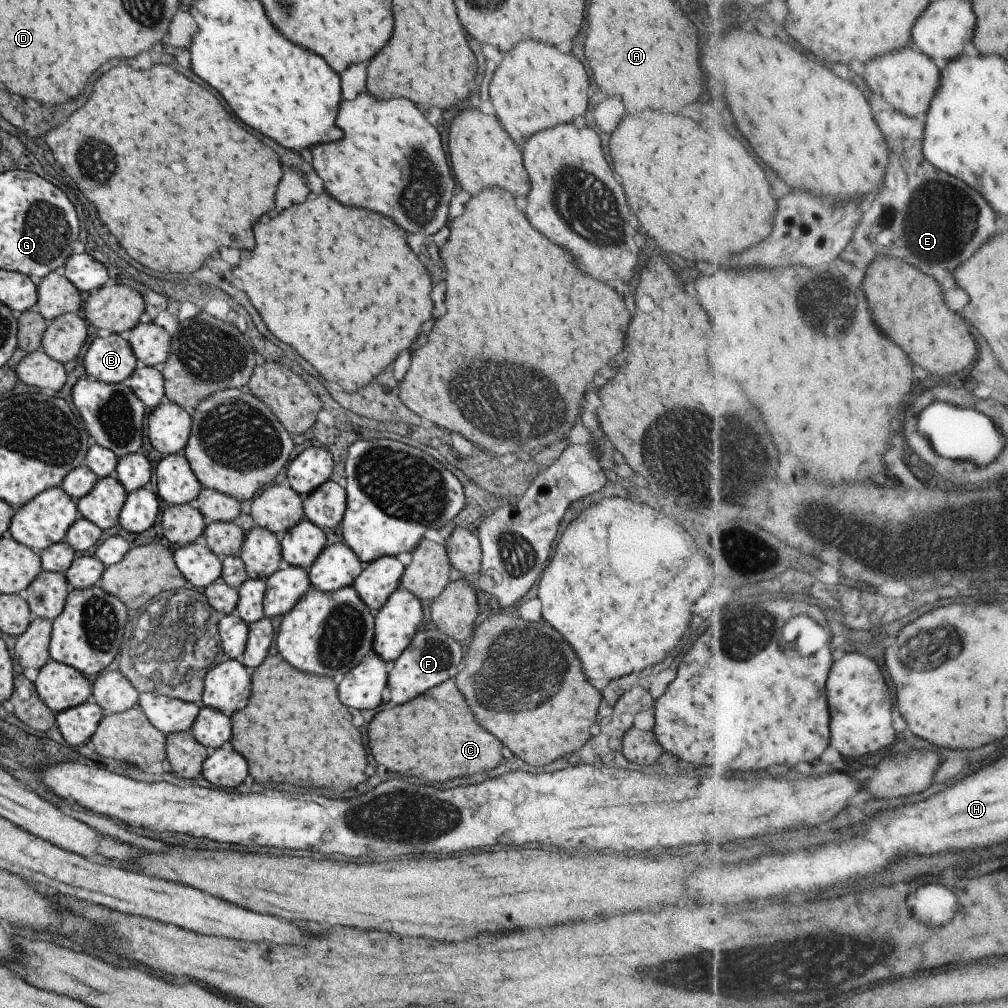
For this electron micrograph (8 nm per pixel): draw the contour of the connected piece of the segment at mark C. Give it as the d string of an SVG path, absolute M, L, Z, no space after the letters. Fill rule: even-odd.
M455 678L432 687L406 706L380 712L368 726L368 744L378 764L402 776L424 778L428 782L490 772L503 759L503 744L474 722Z

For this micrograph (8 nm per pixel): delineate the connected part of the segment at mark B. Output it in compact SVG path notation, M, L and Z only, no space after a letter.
M112 333L106 338L95 338L84 354L83 368L88 376L105 383L122 383L135 371L138 365L130 343L116 333Z

